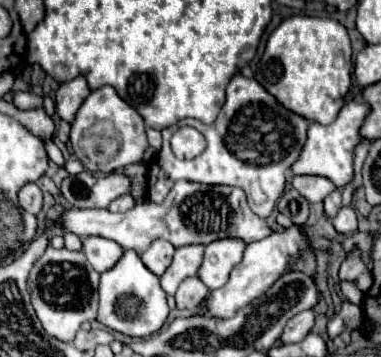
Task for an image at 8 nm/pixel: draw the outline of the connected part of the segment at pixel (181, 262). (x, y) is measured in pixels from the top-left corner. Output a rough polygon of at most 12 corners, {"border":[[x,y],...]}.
{"border":[[203,245],[179,247],[173,263],[159,277],[161,289],[173,295],[179,283],[197,275]]}

